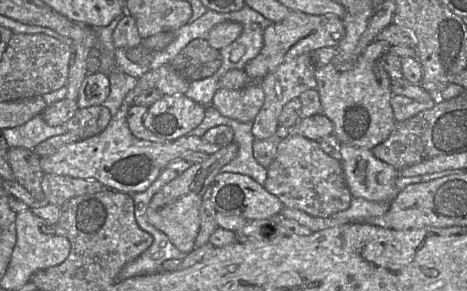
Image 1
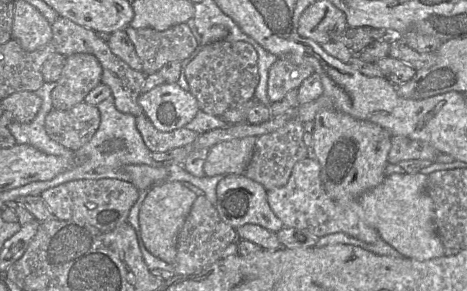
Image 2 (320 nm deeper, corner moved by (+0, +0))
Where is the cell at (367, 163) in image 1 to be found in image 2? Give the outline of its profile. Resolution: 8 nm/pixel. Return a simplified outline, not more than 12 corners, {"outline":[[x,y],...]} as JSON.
{"outline":[[393,173],[359,197],[402,256],[445,255],[428,176]]}

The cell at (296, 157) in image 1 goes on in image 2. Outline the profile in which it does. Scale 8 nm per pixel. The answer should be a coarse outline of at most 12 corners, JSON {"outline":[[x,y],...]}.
{"outline":[[311,155],[294,165],[267,201],[287,228],[335,215]]}

